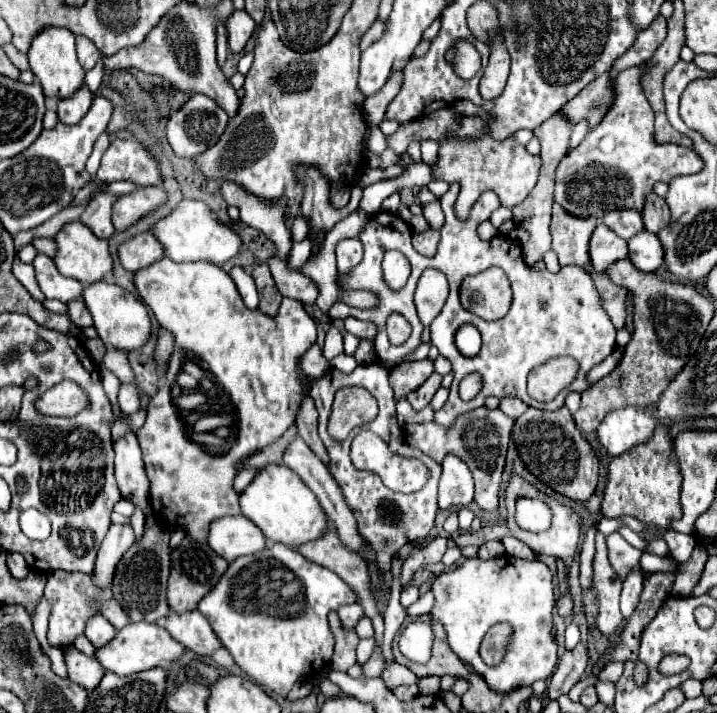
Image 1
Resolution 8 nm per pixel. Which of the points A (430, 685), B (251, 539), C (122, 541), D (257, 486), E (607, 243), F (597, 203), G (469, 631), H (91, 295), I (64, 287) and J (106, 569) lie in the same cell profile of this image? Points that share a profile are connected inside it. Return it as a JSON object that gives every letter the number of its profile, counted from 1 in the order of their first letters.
{"A":1,"B":2,"C":3,"D":4,"E":5,"F":6,"G":7,"H":8,"I":9,"J":3}

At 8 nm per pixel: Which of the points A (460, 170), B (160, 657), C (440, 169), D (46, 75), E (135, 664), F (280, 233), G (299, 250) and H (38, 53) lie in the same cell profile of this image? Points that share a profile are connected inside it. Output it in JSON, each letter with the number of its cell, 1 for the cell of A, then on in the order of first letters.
{"A":1,"B":2,"C":1,"D":3,"E":2,"F":4,"G":5,"H":3}

